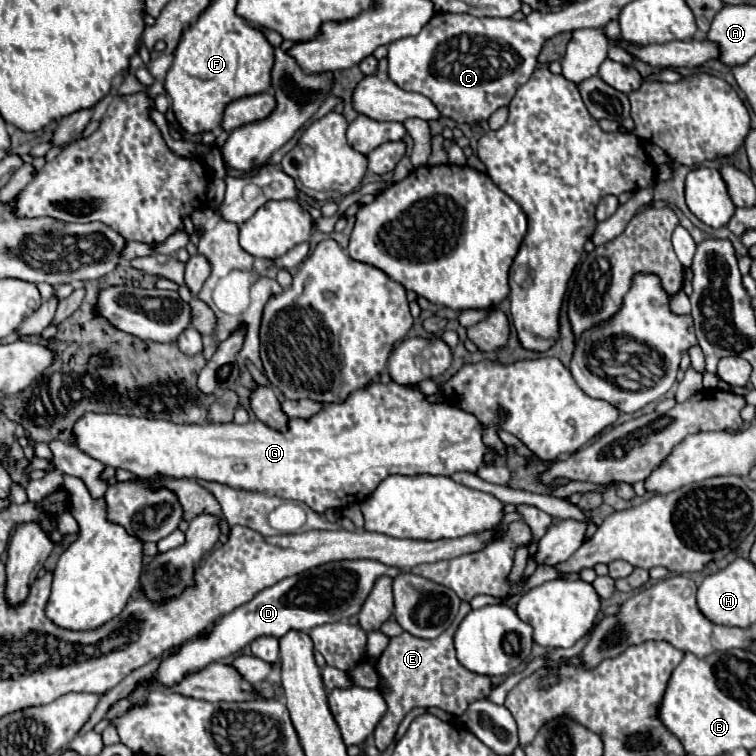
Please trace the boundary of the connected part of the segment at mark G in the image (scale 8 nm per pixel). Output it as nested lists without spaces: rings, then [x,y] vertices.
[[[393,381],[387,385],[381,383],[371,383],[367,385],[367,389],[359,389],[355,393],[351,393],[351,397],[343,403],[343,405],[327,405],[323,407],[319,413],[311,415],[309,419],[295,419],[287,423],[285,431],[277,431],[273,427],[269,427],[263,421],[249,421],[245,425],[237,425],[237,423],[207,423],[207,425],[175,425],[171,421],[155,421],[155,419],[145,419],[145,417],[119,417],[115,413],[105,413],[105,415],[97,415],[97,413],[87,413],[87,417],[81,417],[75,423],[75,437],[77,437],[77,447],[91,455],[93,459],[101,461],[103,465],[115,467],[115,469],[125,469],[131,471],[137,477],[163,477],[163,479],[203,479],[203,481],[215,481],[233,489],[245,489],[245,491],[255,491],[255,493],[269,493],[281,499],[291,499],[291,501],[299,501],[309,505],[315,513],[323,515],[327,509],[335,509],[341,511],[343,505],[353,505],[353,503],[361,503],[363,499],[367,499],[383,479],[391,477],[391,475],[409,475],[409,477],[417,477],[417,475],[453,475],[457,471],[469,471],[469,473],[477,473],[479,467],[485,465],[493,465],[485,459],[487,451],[491,451],[485,443],[483,443],[483,425],[477,421],[477,417],[461,407],[455,405],[447,405],[447,403],[431,403],[427,399],[425,393],[413,389],[413,387],[403,387],[403,385],[395,385]]]

